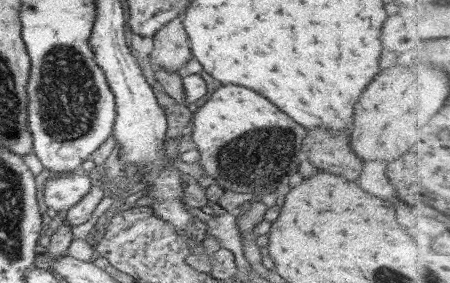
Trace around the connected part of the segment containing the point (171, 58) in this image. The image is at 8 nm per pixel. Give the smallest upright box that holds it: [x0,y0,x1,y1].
[148,17,192,74]

